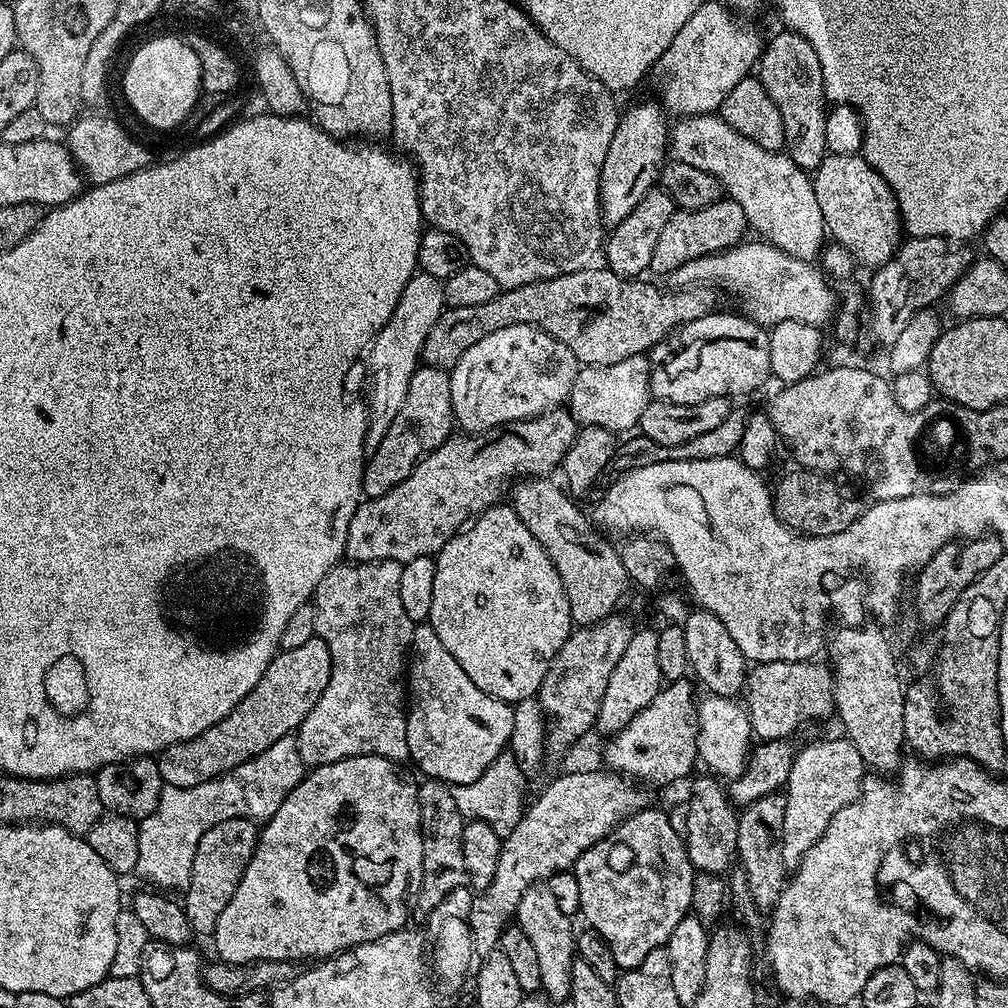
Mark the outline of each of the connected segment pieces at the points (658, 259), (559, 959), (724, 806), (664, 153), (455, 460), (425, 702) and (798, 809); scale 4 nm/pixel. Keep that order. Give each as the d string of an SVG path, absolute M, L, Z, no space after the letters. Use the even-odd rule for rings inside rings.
M722 198L710 206L702 206L698 210L677 210L670 222L666 222L662 235L654 245L654 258L650 258L650 269L653 273L667 277L694 258L714 256L727 248L735 248L745 239L744 232L748 231L748 219L742 206L727 198Z
M537 882L522 894L516 907L515 923L530 938L538 954L538 966L542 970L542 992L549 1001L567 1001L572 994L572 962L577 959L577 929L572 929L573 917L562 914L554 894L547 883Z
M697 775L691 781L693 782L692 793L686 797L689 809L687 811L687 831L683 836L684 844L688 847L688 857L697 873L724 874L733 867L737 859L738 812L730 799L729 789L727 787L724 789L720 785L723 783L715 775L704 775L708 776L698 777Z
M656 102L623 109L614 138L610 138L610 150L606 150L606 162L600 175L600 206L605 225L620 224L647 192L657 187L670 156L670 124L664 121L664 116L665 109Z
M561 406L529 420L502 424L483 434L449 436L446 442L442 442L442 446L419 460L412 473L401 484L394 486L394 490L381 496L361 499L354 510L354 518L350 518L350 530L346 534L344 551L347 559L357 564L365 564L371 560L393 560L404 565L414 558L435 557L469 521L492 505L501 503L503 496L500 495L503 494L504 487L506 492L517 478L544 478L551 473L548 472L551 468L559 469L577 431L578 421L572 417L567 407Z
M427 622L417 623L412 630L406 688L411 696L406 726L408 754L425 777L443 780L449 786L474 782L490 766L494 754L509 747L513 705L478 690Z
M847 738L816 740L795 753L786 785L786 818L782 822L782 858L784 867L795 870L800 859L814 846L834 818L861 794L866 779L862 754Z

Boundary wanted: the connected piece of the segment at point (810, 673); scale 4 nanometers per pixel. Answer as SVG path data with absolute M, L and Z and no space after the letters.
M779 660L747 669L742 700L746 705L748 721L752 723L752 731L761 741L787 740L795 737L795 732L803 724L833 715L834 677L825 665L823 668L816 663L820 662L799 660L788 664Z

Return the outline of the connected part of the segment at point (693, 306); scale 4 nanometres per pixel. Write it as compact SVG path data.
M607 266L596 267L574 270L574 274L562 274L549 280L530 282L526 286L505 288L494 298L490 298L490 302L482 302L482 306L445 307L424 343L423 363L430 368L451 370L462 358L462 354L466 354L466 350L470 350L474 342L482 342L486 334L494 334L494 330L506 330L506 326L533 324L546 334L558 338L558 342L566 345L581 365L610 366L626 358L648 354L659 340L666 339L672 331L673 335L681 326L717 311L718 292L711 286L684 286L679 290L672 290L676 292L663 292L662 289L647 284L647 279L625 278L614 274Z

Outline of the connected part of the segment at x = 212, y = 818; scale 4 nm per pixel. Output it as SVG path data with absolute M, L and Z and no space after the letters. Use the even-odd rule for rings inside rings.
M283 736L274 742L274 746L262 750L262 754L242 762L242 766L234 766L234 770L210 782L202 782L193 788L164 787L154 814L139 821L135 875L149 880L152 883L149 885L160 890L187 889L198 842L210 826L243 816L253 822L267 822L305 775L306 766L298 754L295 739Z

